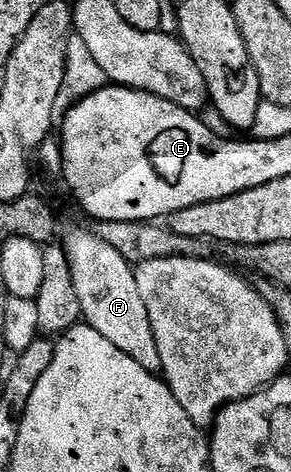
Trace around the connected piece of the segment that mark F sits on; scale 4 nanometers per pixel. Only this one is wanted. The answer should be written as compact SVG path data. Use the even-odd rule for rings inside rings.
M90 227L75 228L61 241L61 247L67 254L67 261L73 274L73 290L77 290L77 302L81 302L82 319L90 328L97 330L97 334L109 338L117 350L129 354L133 362L145 366L145 370L159 374L162 373L161 356L157 354L157 338L153 338L153 326L149 326L149 313L145 311L145 302L141 299L141 290L137 290L135 268L109 242L95 235Z

